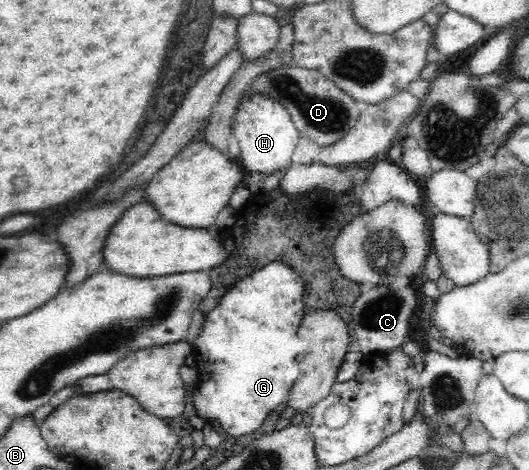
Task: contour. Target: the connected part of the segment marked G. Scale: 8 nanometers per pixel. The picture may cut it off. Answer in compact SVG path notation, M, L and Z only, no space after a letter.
M270 263L270 265L262 267L260 271L248 275L244 281L240 281L236 287L231 291L228 291L228 293L222 297L220 303L218 303L213 310L206 313L206 321L201 334L194 345L192 345L192 355L195 359L195 368L197 369L199 382L196 390L190 392L190 398L192 402L195 402L195 407L198 409L198 415L203 417L204 421L222 425L222 429L230 436L243 436L258 429L262 421L264 421L264 418L272 413L272 411L276 410L280 403L283 403L287 393L290 391L291 385L298 377L298 357L307 346L307 341L300 339L297 336L299 323L305 314L305 311L303 310L302 292L303 283L300 281L300 277L298 277L292 269L288 269L288 267L282 265L282 263Z

